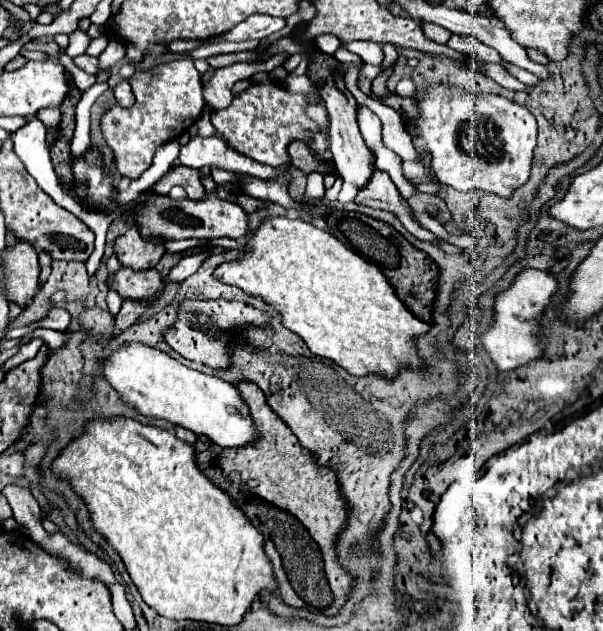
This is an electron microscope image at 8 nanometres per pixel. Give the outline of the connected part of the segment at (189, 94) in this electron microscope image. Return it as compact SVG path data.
M185 56L141 72L137 78L131 80L131 86L137 102L131 108L121 106L109 108L101 118L101 128L105 134L105 142L113 150L119 172L123 176L137 178L151 166L153 154L161 144L175 140L191 124L195 124L205 106L205 100L201 98L203 96L201 74L197 80L193 60Z

